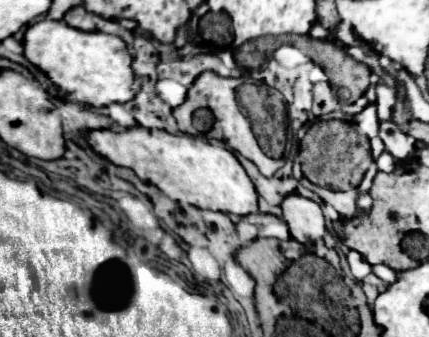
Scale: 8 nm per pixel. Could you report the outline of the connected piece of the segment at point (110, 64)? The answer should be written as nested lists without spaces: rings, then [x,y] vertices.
[[[40,20],[36,24],[32,24],[26,34],[24,34],[24,54],[26,58],[38,66],[42,72],[48,74],[48,78],[62,88],[72,100],[86,104],[86,106],[108,106],[112,102],[128,102],[138,94],[138,76],[132,68],[132,54],[126,46],[126,42],[118,36],[106,34],[106,32],[84,32],[84,30],[76,30],[70,28],[66,22],[56,22],[56,20]]]

